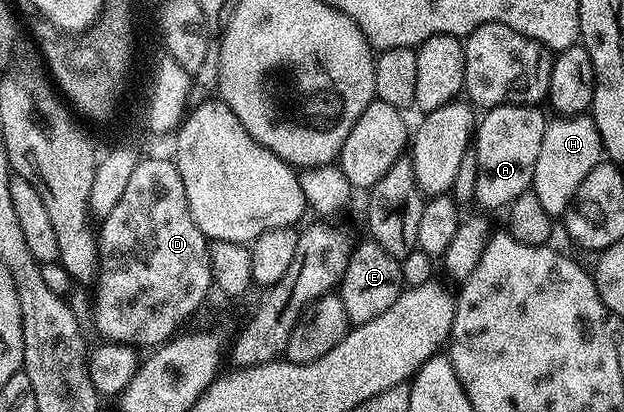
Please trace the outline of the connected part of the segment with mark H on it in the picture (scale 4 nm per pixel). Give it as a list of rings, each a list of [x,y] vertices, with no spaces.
[[[558,116],[547,121],[544,140],[540,140],[540,152],[536,156],[536,172],[532,172],[532,189],[550,218],[558,220],[565,215],[580,184],[584,184],[584,176],[588,176],[603,158],[602,141],[593,118]]]

